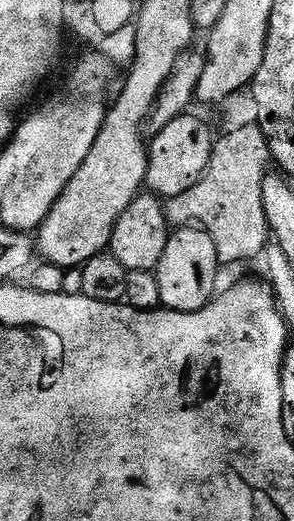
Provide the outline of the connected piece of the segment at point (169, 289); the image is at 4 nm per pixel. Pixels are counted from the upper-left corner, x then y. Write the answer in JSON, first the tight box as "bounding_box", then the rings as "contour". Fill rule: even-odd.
{"bounding_box":[155,225,218,311],"contour":[[[197,225],[176,228],[170,234],[163,249],[163,257],[155,268],[157,275],[157,295],[161,298],[160,306],[171,311],[198,311],[212,303],[218,294],[217,250],[215,241],[208,232]]]}

